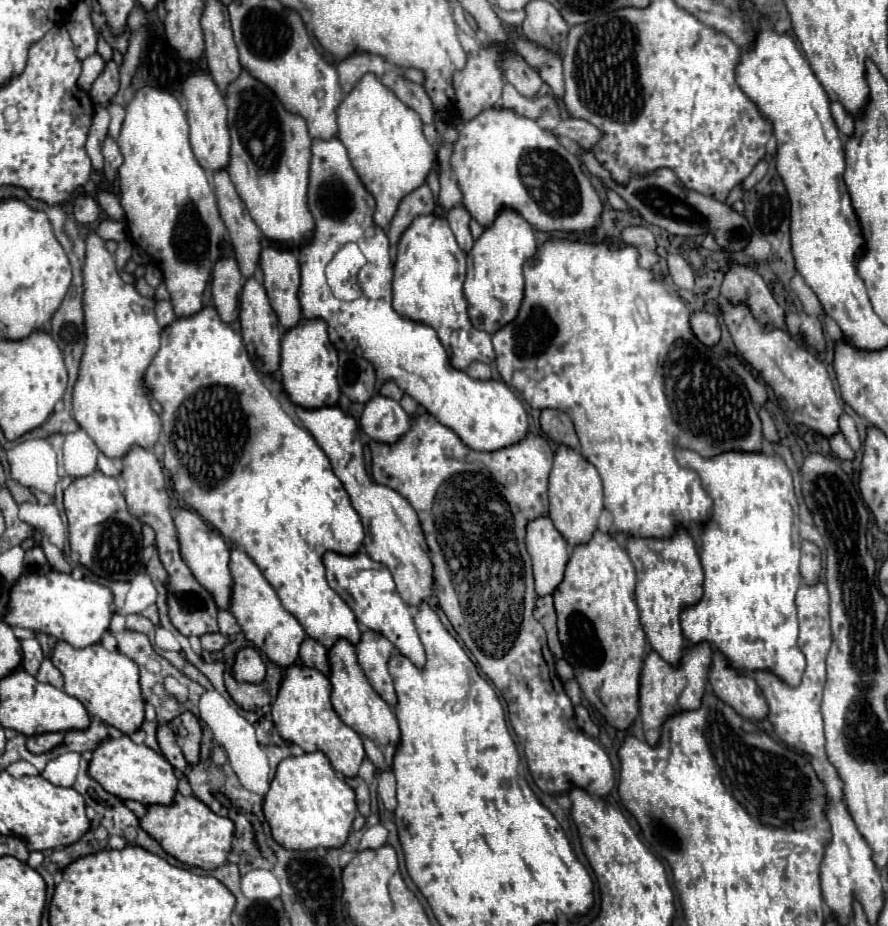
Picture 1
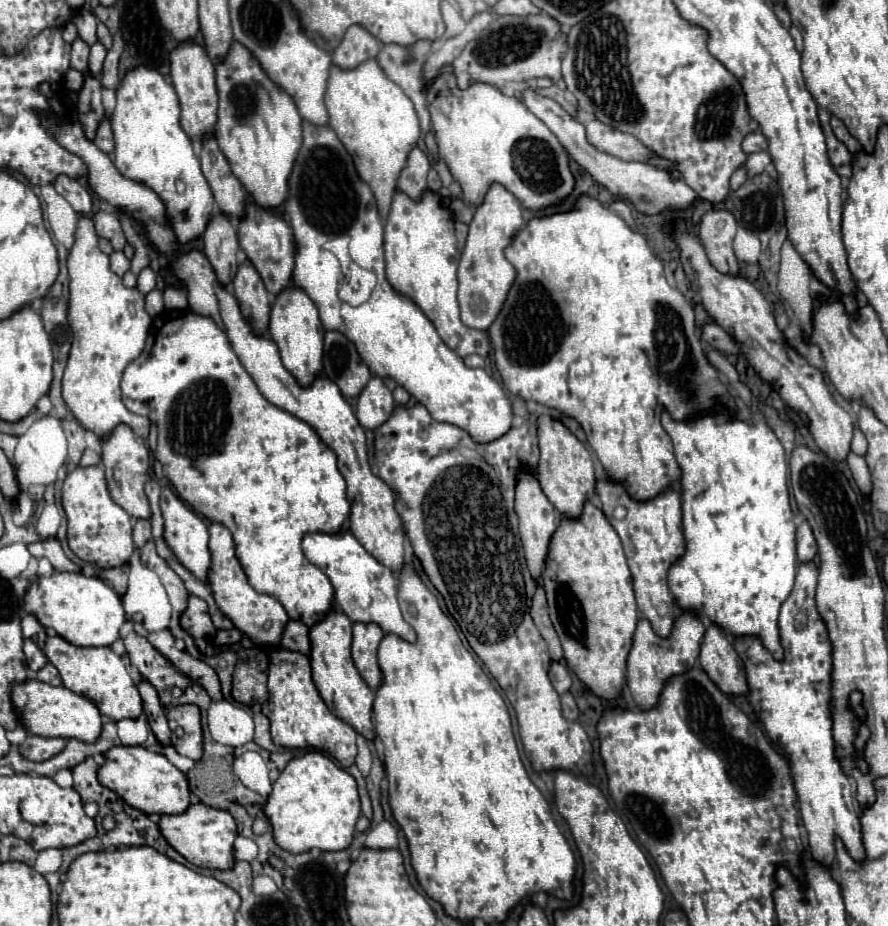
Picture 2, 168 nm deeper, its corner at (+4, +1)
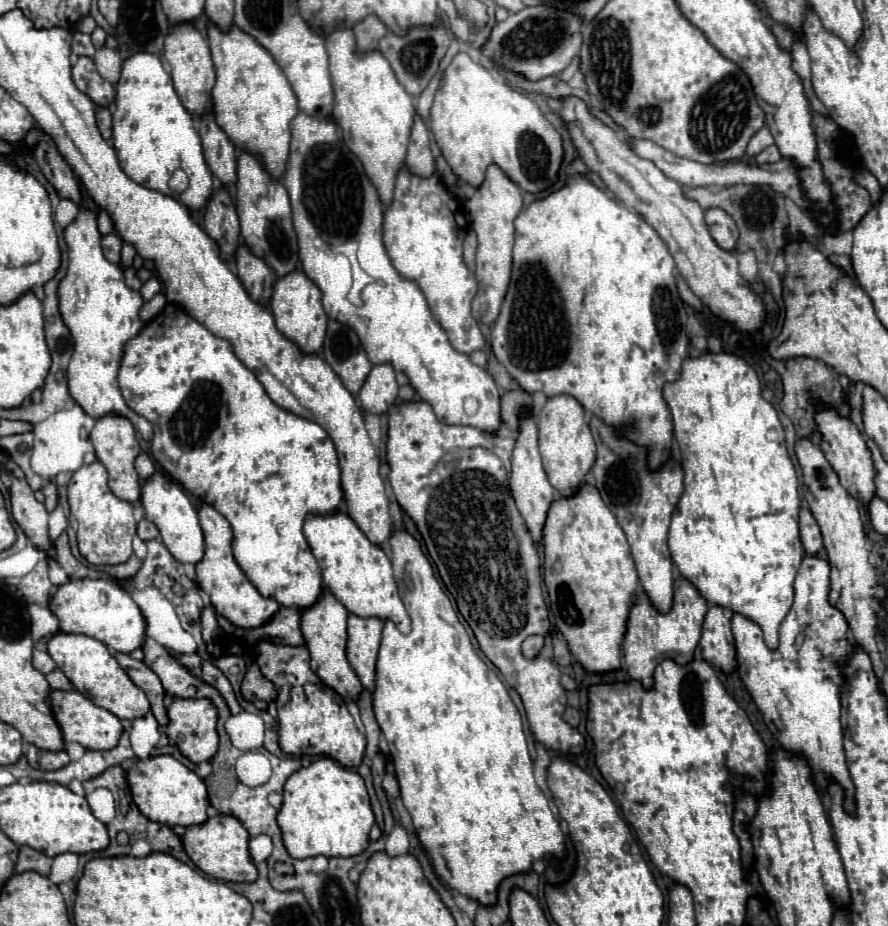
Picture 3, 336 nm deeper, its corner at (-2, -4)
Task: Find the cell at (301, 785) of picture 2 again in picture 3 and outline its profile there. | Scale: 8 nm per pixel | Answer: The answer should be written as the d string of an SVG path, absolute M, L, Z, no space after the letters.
M320 757L308 767L292 773L284 785L284 803L278 811L278 827L286 851L294 859L306 857L354 857L368 847L368 833L374 825L364 779L344 769L330 757Z

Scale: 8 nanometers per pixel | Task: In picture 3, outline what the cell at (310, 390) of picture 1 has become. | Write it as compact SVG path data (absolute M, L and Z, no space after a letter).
M294 271L294 273L276 281L274 293L272 293L272 299L270 299L270 309L272 309L272 315L276 319L278 331L286 339L296 343L296 347L302 353L312 355L312 353L318 353L322 349L322 343L324 343L324 337L326 337L328 317L322 309L318 287L302 271Z

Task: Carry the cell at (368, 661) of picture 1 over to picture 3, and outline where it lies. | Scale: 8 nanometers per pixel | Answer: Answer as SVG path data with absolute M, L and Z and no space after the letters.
M350 615L348 619L346 655L356 675L360 677L364 689L368 689L370 693L374 693L374 685L376 685L376 659L378 659L382 629L384 629L384 621L376 617L362 619Z

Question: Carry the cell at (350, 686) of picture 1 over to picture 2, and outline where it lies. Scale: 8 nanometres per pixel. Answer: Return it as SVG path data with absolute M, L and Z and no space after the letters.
M330 608L330 612L310 626L310 662L312 662L312 680L324 698L326 706L344 722L352 724L356 732L360 732L364 738L374 738L374 724L372 724L372 702L374 692L366 686L366 682L360 678L352 656L350 656L350 644L352 644L352 622L344 612L338 608Z

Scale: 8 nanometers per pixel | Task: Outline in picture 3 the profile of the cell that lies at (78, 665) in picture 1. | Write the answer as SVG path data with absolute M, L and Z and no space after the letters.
M58 631L48 641L48 655L56 661L58 669L70 679L76 691L92 699L98 707L114 713L118 719L138 719L150 713L150 703L144 691L132 683L128 673L118 665L116 657L110 653L110 649L98 639Z

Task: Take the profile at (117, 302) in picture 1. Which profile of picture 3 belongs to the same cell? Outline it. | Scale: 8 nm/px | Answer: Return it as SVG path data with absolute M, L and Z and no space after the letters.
M80 211L76 221L64 229L64 239L68 245L68 273L58 287L58 295L62 319L74 337L74 353L68 365L70 397L94 419L110 413L130 419L142 439L150 441L152 425L124 403L118 387L124 345L146 327L138 315L144 301L138 291L126 287L122 267L104 257L100 245L102 235L98 233L96 215L92 211Z

